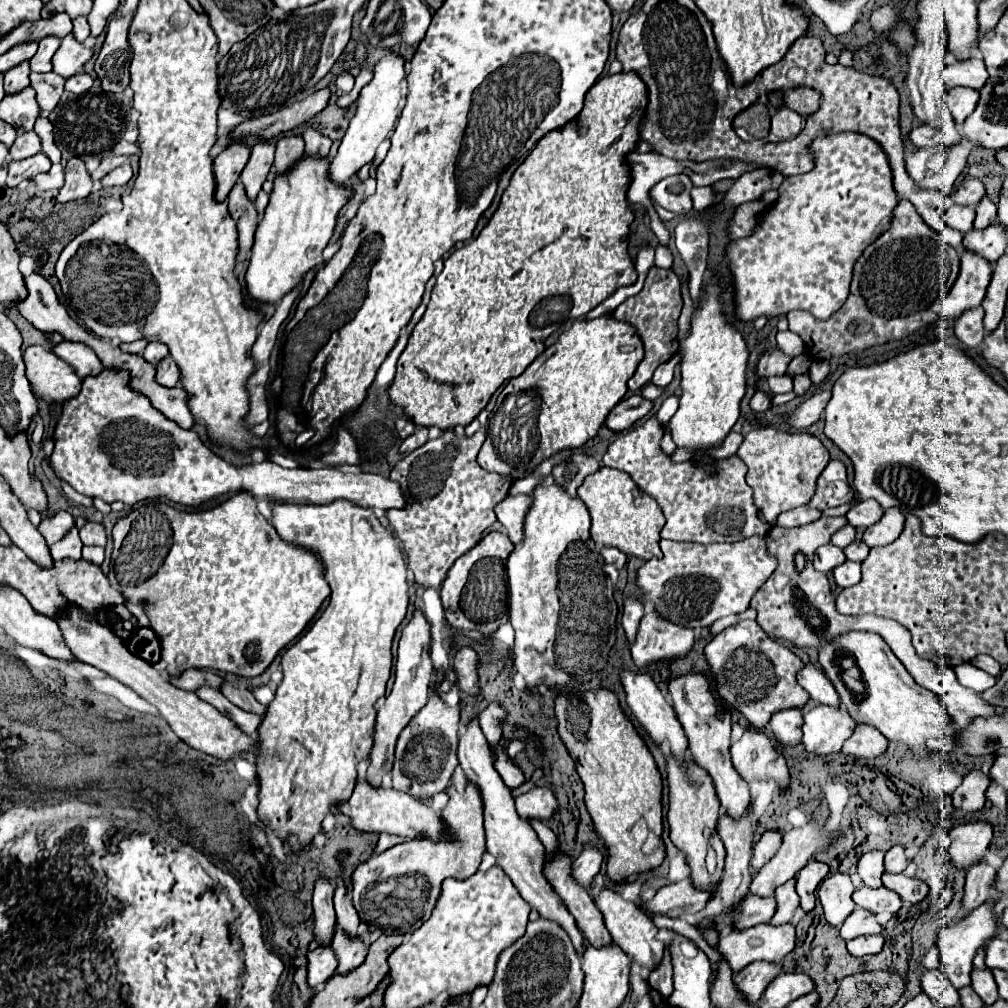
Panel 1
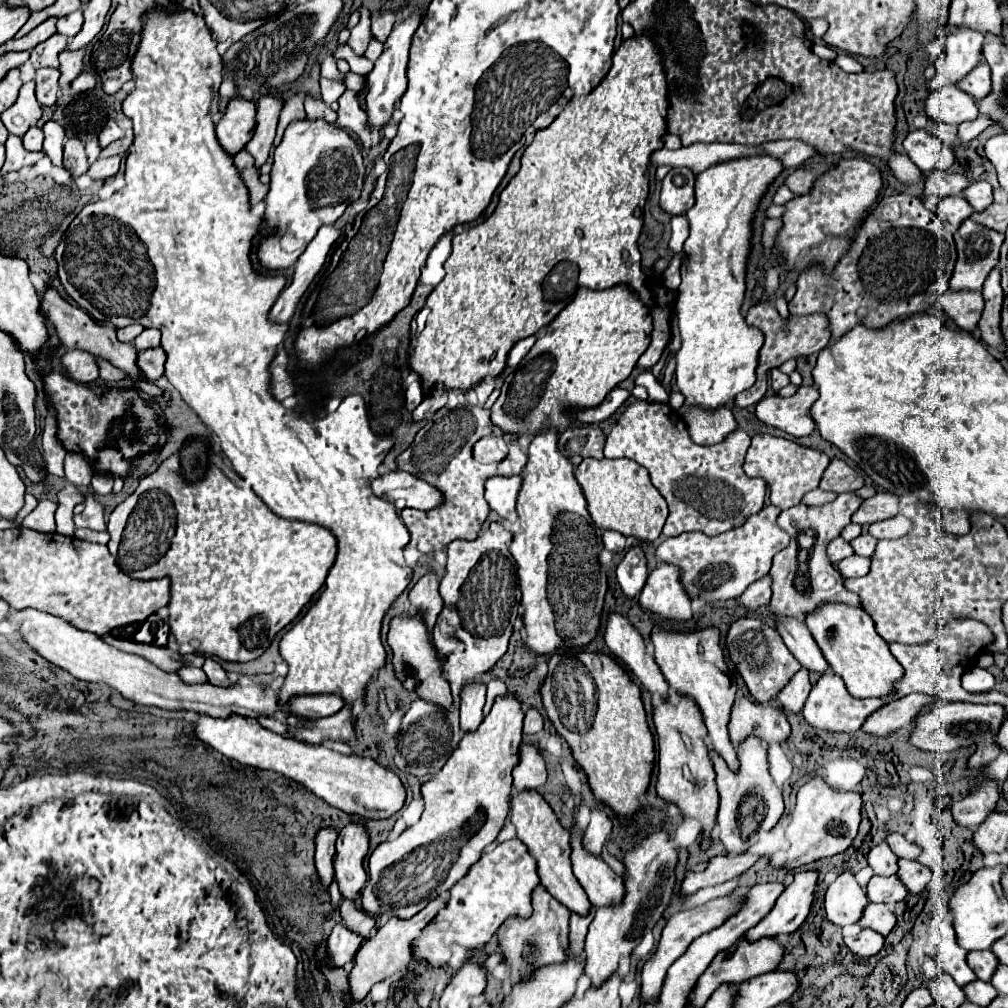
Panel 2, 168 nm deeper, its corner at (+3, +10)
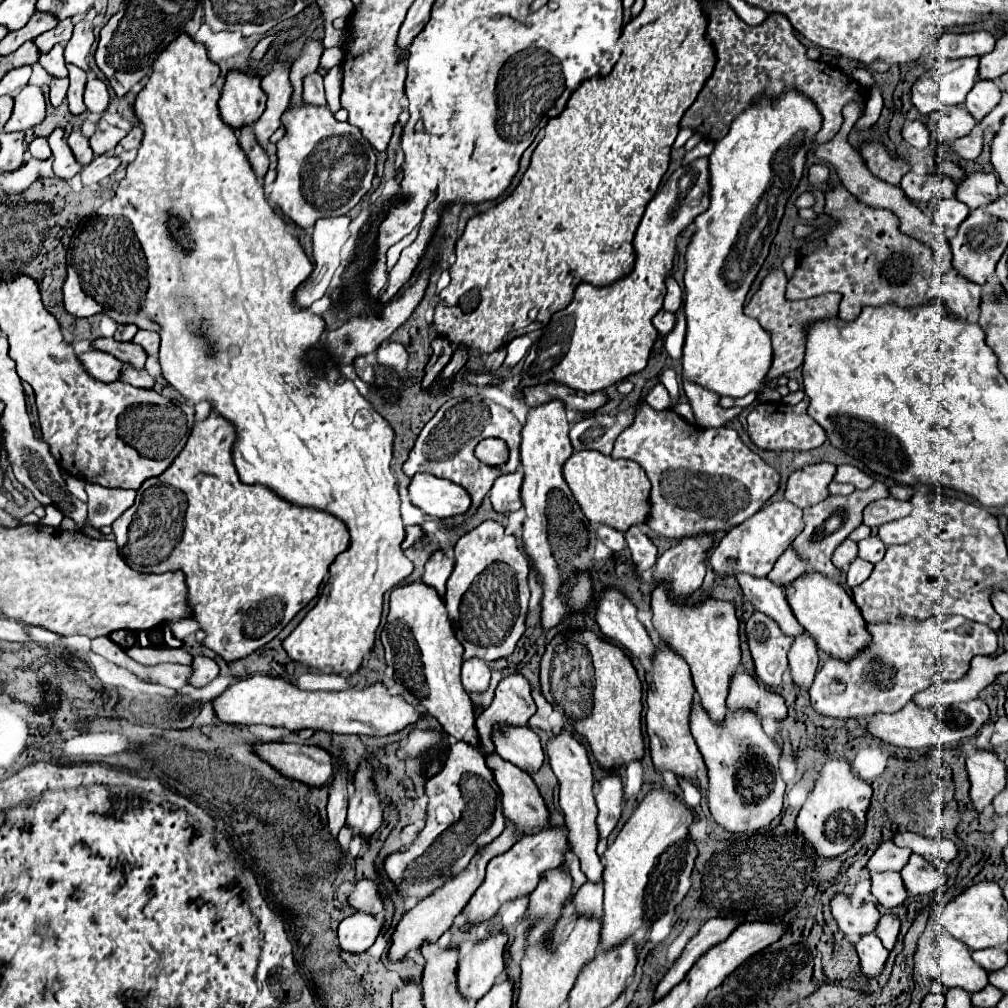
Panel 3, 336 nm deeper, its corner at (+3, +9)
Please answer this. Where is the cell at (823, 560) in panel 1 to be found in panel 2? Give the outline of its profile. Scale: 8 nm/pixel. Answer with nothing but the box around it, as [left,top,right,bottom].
[828,538,854,564]

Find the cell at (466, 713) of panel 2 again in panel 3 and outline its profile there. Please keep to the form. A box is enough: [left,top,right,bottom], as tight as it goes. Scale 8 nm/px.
[462,659,490,693]

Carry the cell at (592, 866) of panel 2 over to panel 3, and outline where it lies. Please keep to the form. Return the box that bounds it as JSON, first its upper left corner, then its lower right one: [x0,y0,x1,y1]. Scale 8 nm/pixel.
[546,731,604,883]

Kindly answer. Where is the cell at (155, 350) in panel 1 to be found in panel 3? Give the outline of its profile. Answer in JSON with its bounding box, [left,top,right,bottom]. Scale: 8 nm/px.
[132,331,160,357]

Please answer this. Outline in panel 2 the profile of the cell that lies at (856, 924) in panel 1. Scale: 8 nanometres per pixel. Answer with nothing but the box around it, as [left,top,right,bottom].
[858,902,896,938]

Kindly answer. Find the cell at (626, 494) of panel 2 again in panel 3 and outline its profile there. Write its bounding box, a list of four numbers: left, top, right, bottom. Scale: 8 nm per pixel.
[562,449,650,533]

